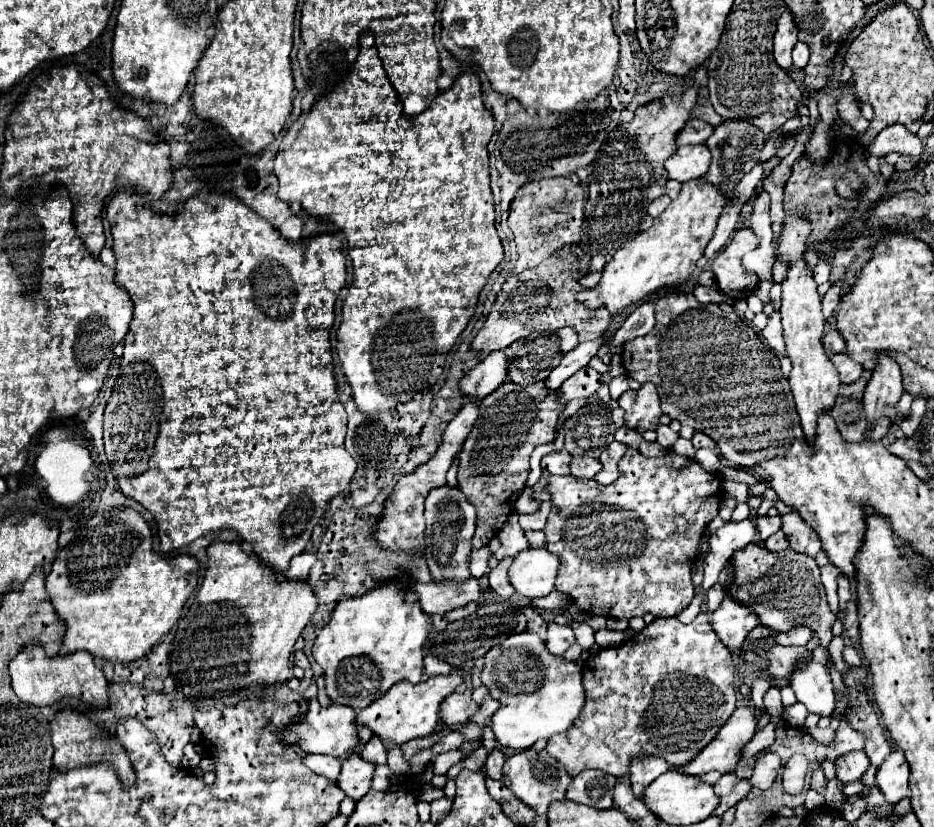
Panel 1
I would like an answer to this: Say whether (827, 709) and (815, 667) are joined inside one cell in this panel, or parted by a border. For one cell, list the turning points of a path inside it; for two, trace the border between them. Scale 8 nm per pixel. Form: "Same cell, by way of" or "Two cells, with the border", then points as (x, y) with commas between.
Same cell, by way of (810, 683)

